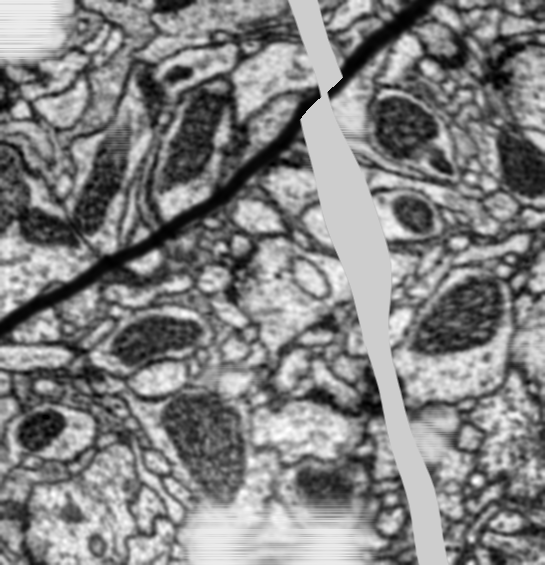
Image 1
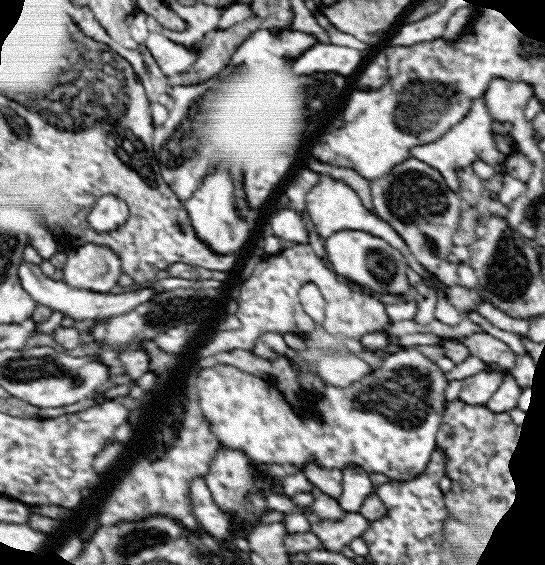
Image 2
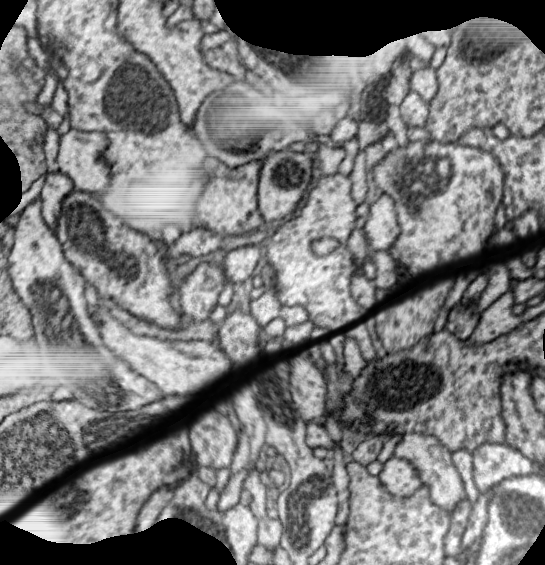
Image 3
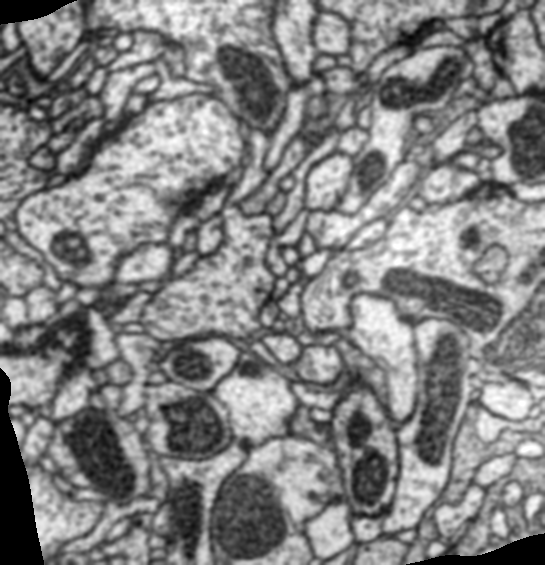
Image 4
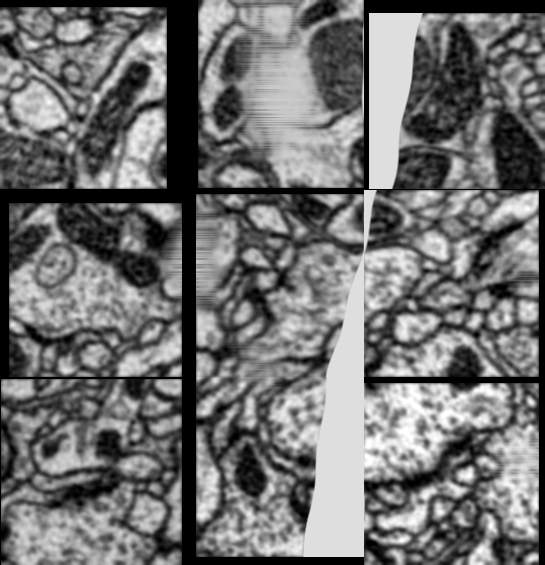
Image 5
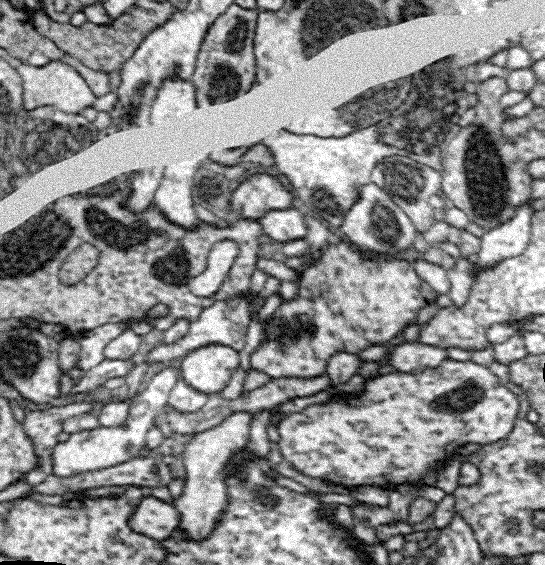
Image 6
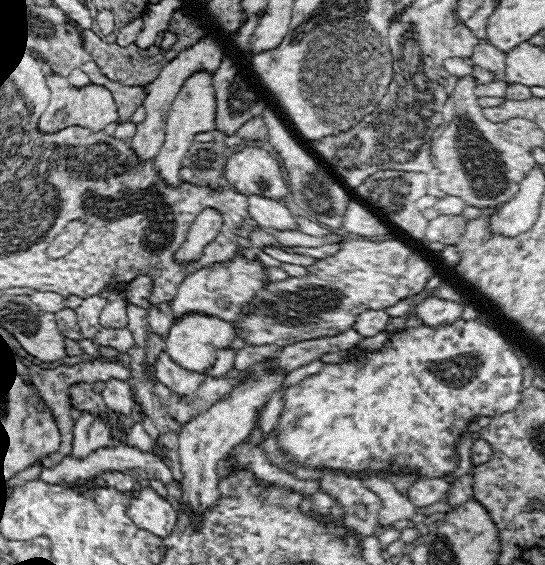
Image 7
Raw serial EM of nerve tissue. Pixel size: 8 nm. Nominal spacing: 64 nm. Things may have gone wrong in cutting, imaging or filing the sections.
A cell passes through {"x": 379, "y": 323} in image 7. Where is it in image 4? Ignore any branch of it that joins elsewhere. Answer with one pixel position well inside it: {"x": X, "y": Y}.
{"x": 208, "y": 234}

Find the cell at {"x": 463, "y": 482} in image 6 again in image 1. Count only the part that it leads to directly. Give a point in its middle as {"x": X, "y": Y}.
{"x": 469, "y": 438}

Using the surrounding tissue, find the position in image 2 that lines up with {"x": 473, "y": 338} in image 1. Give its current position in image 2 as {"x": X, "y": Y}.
{"x": 405, "y": 417}

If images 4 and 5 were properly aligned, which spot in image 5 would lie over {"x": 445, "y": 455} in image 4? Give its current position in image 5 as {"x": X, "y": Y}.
{"x": 122, "y": 64}

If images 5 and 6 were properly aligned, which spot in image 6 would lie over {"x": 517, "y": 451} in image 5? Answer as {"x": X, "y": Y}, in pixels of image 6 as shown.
{"x": 502, "y": 461}

